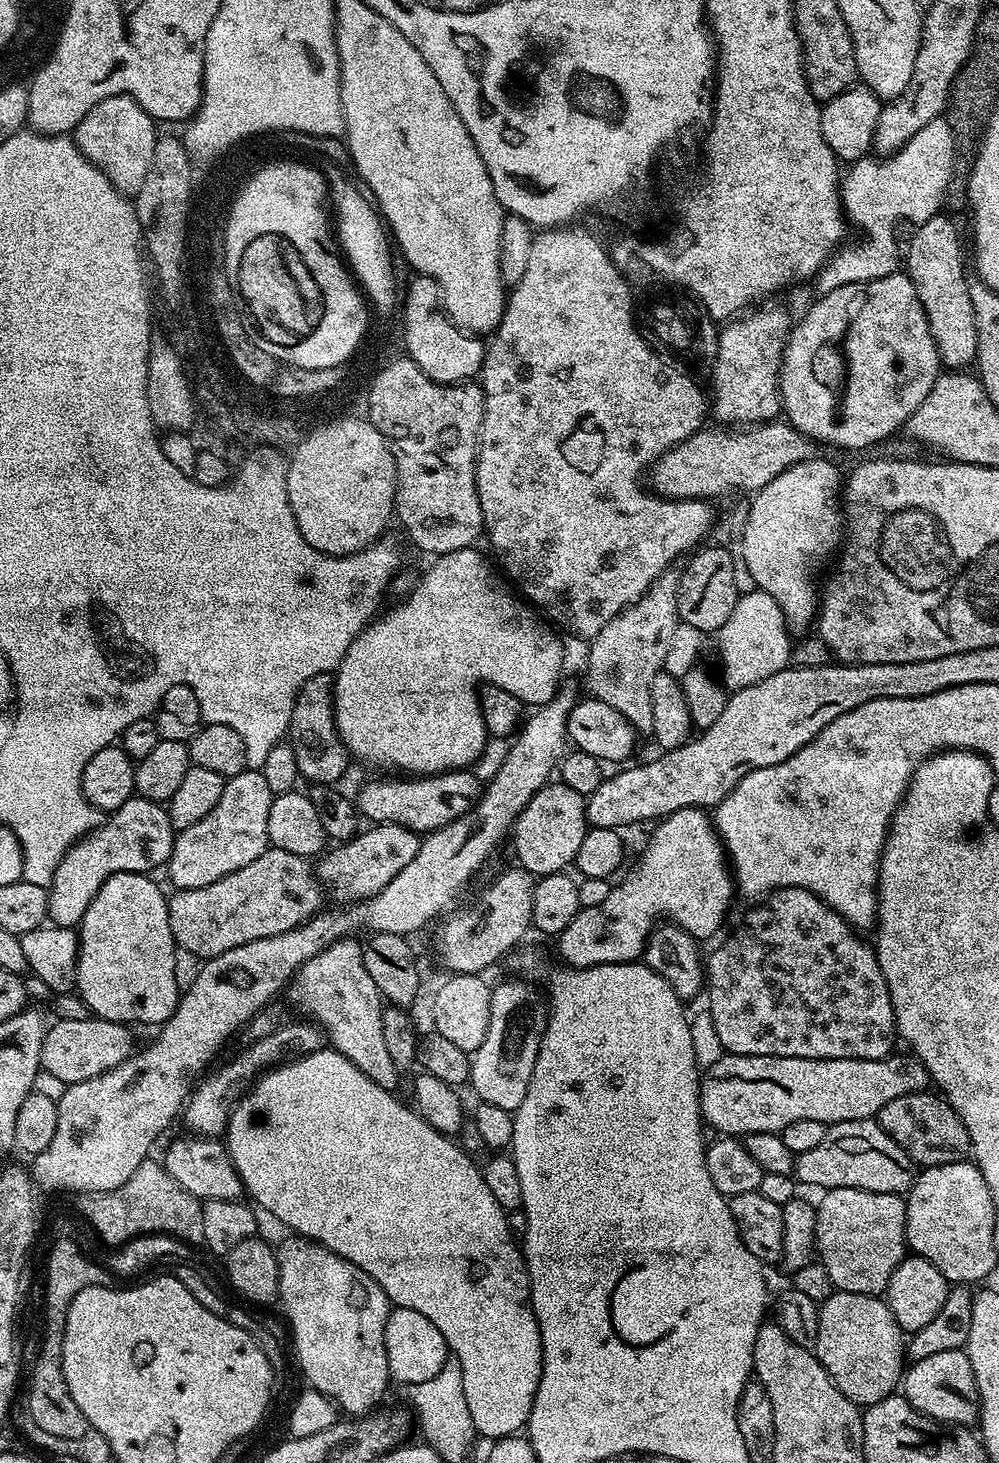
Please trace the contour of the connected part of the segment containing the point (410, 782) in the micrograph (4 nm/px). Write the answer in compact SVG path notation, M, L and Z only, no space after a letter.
M453 770L438 772L435 776L419 778L396 778L400 780L372 780L360 788L360 793L354 796L357 813L365 821L373 825L400 824L417 834L427 834L454 822L454 818L462 818L462 814L472 811L473 804L480 799L482 780L472 773L472 770Z

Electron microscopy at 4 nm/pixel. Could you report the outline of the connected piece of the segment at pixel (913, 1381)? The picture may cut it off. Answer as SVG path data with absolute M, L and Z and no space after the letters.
M955 1348L930 1354L930 1358L912 1360L902 1377L902 1394L923 1416L941 1424L972 1426L980 1415L980 1395L967 1351Z

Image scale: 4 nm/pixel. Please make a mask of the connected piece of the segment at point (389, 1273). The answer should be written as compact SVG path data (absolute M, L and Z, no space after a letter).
M326 1046L317 1052L289 1059L265 1071L257 1079L237 1102L232 1117L228 1119L226 1147L242 1178L245 1193L249 1197L252 1195L251 1203L257 1209L265 1208L278 1223L289 1228L289 1233L313 1240L323 1248L346 1258L346 1262L354 1262L362 1270L366 1270L366 1274L370 1274L370 1278L374 1278L378 1286L382 1286L395 1307L416 1310L438 1326L449 1353L462 1366L462 1391L466 1394L466 1406L470 1406L472 1425L481 1437L489 1436L489 1441L495 1442L502 1436L517 1435L527 1425L542 1378L542 1338L532 1309L524 1257L517 1241L516 1244L512 1241L512 1232L508 1229L509 1217L504 1208L494 1202L494 1194L490 1194L490 1189L486 1187L483 1171L477 1165L476 1168L472 1165L471 1158L452 1141L455 1139L434 1130L434 1126L423 1120L415 1107L408 1105L407 1108L400 1104L398 1097L392 1095L396 1094L366 1078L366 1074L362 1074L362 1070L358 1070L358 1066L350 1062L350 1058L338 1054L335 1048Z

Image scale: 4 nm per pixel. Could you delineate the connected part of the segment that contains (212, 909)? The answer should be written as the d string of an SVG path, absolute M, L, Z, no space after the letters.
M269 846L261 856L254 858L254 862L250 862L250 866L242 866L242 870L226 874L226 878L218 878L218 882L210 886L173 891L167 897L166 911L170 914L170 930L177 949L184 951L185 948L190 955L200 956L201 961L206 961L218 954L226 954L226 950L234 950L234 946L242 946L258 938L270 938L274 934L286 934L286 930L305 924L322 908L321 889L314 879L313 867L308 864L303 856Z

